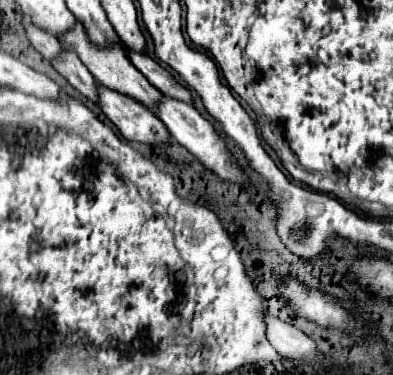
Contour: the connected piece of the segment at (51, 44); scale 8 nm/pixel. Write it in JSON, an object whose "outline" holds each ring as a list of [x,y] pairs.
{"outline":[[[26,16],[22,18],[22,26],[24,26],[24,30],[26,30],[26,36],[28,36],[30,44],[32,44],[46,60],[50,60],[50,58],[54,58],[56,54],[62,52],[62,46],[60,46],[60,42],[58,42],[58,38],[52,36],[52,34],[46,34],[42,28],[30,24],[30,20],[28,20]]]}

